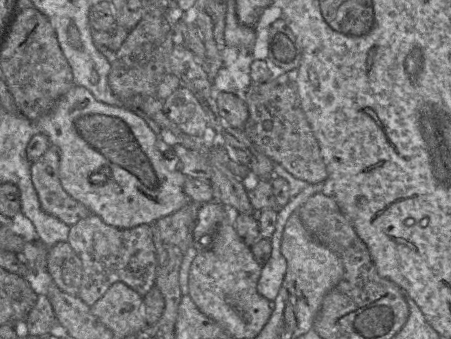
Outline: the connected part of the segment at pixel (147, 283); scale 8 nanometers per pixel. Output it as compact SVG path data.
M90 214L70 227L67 241L82 261L83 276L78 297L89 307L116 282L123 282L142 297L155 286L157 257L150 224L119 229Z

